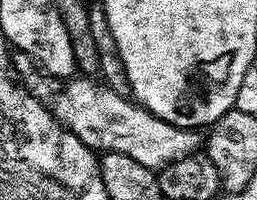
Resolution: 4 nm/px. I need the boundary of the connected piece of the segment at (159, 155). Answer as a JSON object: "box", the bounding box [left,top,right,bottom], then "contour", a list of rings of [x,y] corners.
{"box":[51,76,202,172],"contour":[[[76,76],[73,82],[65,81],[55,98],[51,99],[52,115],[60,125],[78,136],[82,144],[97,152],[122,152],[138,164],[159,172],[174,160],[197,153],[202,146],[199,129],[175,126],[154,116],[139,102],[119,94],[108,86],[99,86],[88,76]]]}

